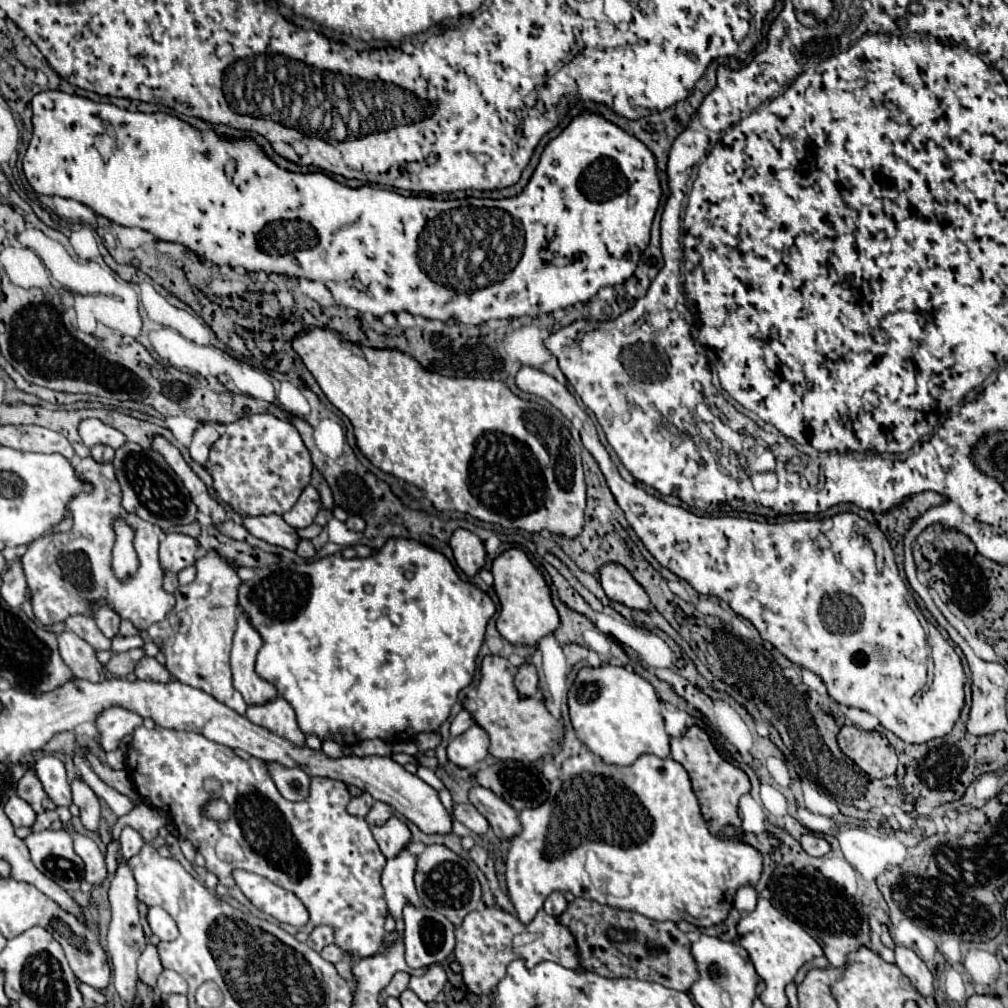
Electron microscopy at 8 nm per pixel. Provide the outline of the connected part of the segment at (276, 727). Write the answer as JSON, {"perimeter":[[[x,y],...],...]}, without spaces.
{"perimeter":[[[276,696],[268,704],[250,706],[246,718],[256,726],[262,726],[272,734],[278,734],[284,740],[290,740],[294,746],[306,746],[306,736],[302,734],[302,730],[298,730],[292,706],[280,696]]]}

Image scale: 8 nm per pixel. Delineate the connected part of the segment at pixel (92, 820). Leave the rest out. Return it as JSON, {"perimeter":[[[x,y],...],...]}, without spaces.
{"perimeter":[[[84,780],[72,782],[72,800],[80,808],[80,820],[86,830],[98,832],[100,828],[100,800]]]}

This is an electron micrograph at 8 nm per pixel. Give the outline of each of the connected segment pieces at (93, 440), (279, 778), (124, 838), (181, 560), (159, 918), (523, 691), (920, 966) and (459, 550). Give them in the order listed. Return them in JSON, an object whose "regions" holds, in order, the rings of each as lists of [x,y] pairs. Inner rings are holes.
{"regions":[[[[98,418],[84,420],[80,424],[80,436],[82,436],[82,440],[88,448],[102,444],[102,446],[110,446],[110,448],[118,450],[126,442],[126,436],[122,432],[118,432],[112,426],[100,422]]],[[[266,762],[266,768],[272,782],[278,786],[278,792],[288,802],[302,802],[310,796],[310,774],[306,774],[304,768],[288,768],[278,762]]],[[[124,828],[122,834],[120,834],[120,852],[122,852],[122,858],[124,860],[130,860],[134,854],[140,852],[140,848],[144,846],[144,840],[142,836],[134,830],[134,828]]],[[[166,534],[164,540],[160,542],[160,566],[166,574],[178,574],[180,570],[184,570],[186,566],[192,566],[194,560],[194,552],[198,548],[198,542],[192,536],[186,534]]],[[[152,906],[148,910],[148,924],[152,928],[152,932],[160,938],[160,940],[174,940],[178,936],[178,928],[174,924],[174,920],[170,918],[170,914],[166,914],[166,910]]],[[[526,664],[526,666],[520,666],[520,668],[518,668],[518,674],[516,674],[516,678],[514,678],[514,686],[516,686],[518,694],[524,696],[524,698],[536,694],[536,690],[538,690],[536,670],[534,670],[532,666],[528,666],[528,664]]],[[[896,948],[896,966],[910,978],[910,982],[914,982],[914,988],[926,998],[930,1000],[934,996],[934,986],[932,986],[932,974],[926,968],[926,964],[908,948]]],[[[456,530],[450,538],[450,548],[458,568],[466,576],[476,576],[484,568],[484,544],[468,530]]]]}

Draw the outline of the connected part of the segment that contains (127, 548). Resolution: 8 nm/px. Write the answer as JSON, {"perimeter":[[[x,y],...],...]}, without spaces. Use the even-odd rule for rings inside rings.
{"perimeter":[[[120,520],[114,524],[114,528],[116,528],[116,544],[114,544],[114,552],[112,552],[112,566],[114,566],[116,576],[124,578],[138,568],[138,556],[132,546],[134,532],[130,526],[126,526]]]}

